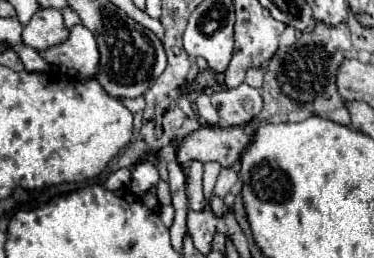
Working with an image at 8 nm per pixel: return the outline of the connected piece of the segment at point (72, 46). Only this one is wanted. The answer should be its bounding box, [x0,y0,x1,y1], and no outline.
[41,25,99,79]

